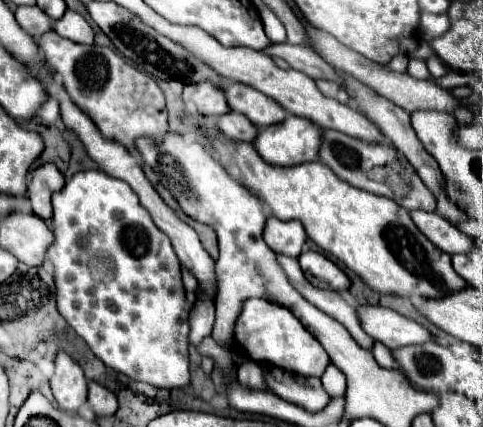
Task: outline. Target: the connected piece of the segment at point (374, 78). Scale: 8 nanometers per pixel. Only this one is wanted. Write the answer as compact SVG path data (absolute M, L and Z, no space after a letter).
M306 25L306 31L310 35L310 45L318 51L320 57L324 57L330 65L334 65L336 69L342 69L346 71L348 75L352 75L354 79L358 79L360 83L364 83L366 87L374 89L378 95L386 97L388 101L396 103L398 107L406 109L412 113L412 109L436 109L436 111L444 111L444 113L450 113L454 107L458 107L460 103L450 95L450 91L446 89L440 89L436 87L430 79L426 81L420 81L420 79L414 79L410 77L408 73L394 73L390 69L386 69L386 65L380 65L380 63L374 63L374 61L366 61L366 57L360 57L360 53L340 45L340 41L336 41L334 37L328 37L326 33L322 33L320 29L312 27L312 25Z

